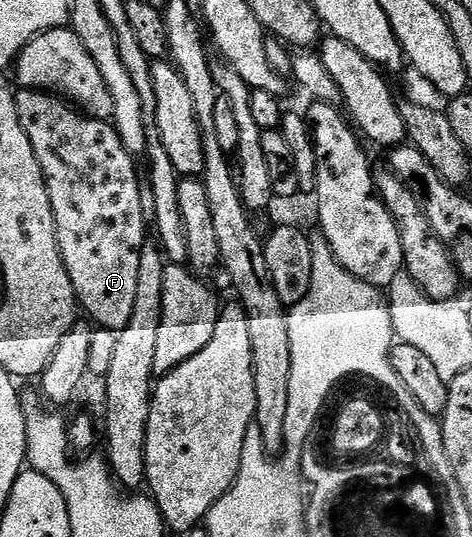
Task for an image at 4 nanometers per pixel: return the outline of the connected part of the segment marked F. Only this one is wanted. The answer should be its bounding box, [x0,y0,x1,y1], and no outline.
[16,89,146,329]

